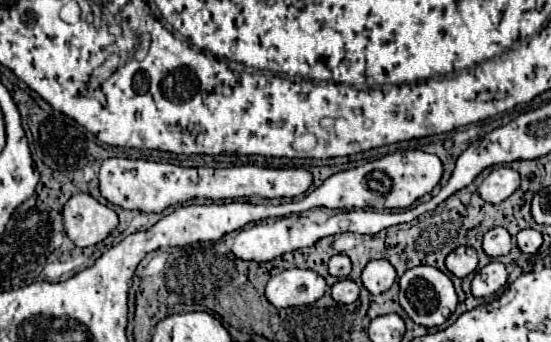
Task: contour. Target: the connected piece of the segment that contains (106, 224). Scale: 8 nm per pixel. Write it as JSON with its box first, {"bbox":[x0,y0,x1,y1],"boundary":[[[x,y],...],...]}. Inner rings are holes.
{"bbox":[64,194,118,246],"boundary":[[[76,194],[64,206],[64,230],[80,246],[96,246],[118,226],[112,208],[96,202],[90,194]]]}

